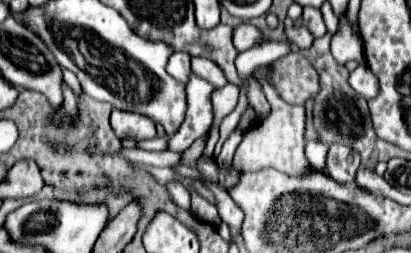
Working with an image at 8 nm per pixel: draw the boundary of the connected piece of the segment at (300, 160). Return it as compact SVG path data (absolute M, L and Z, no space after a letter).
M258 68L254 72L254 76L262 84L264 96L270 102L270 116L264 120L264 124L246 133L234 154L232 167L238 172L254 172L254 170L260 170L260 168L274 167L276 170L292 174L292 176L306 174L312 168L312 165L304 156L304 122L306 122L304 106L286 104L276 94L274 86L266 80L266 68Z

